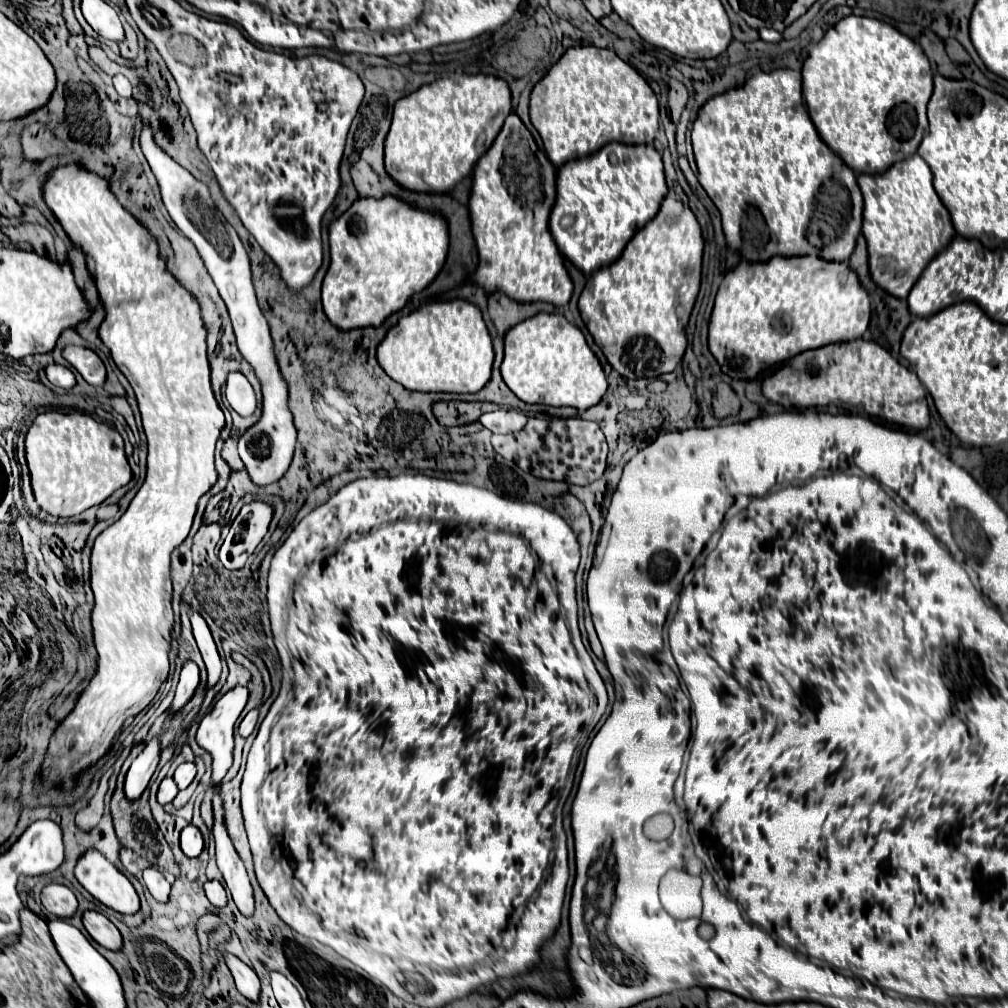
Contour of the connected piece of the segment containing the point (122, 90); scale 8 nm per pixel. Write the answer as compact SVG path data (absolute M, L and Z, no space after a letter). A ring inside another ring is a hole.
M115 75L113 77L113 87L121 97L131 97L131 83L127 81L127 77L123 75Z

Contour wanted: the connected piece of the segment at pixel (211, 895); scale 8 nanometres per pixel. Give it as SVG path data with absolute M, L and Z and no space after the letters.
M207 881L205 883L205 893L207 893L207 899L215 907L225 907L227 905L227 893L225 893L225 889L219 881Z

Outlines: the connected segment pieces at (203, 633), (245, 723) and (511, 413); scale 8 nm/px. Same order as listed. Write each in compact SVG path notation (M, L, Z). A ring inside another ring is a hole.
M193 613L191 617L191 625L193 625L193 635L195 635L195 641L199 645L199 651L203 655L203 661L207 665L207 689L213 689L221 677L221 657L217 653L217 647L215 647L215 641L211 637L211 631L207 627L207 623L203 621L201 615Z
M251 709L251 711L243 717L243 721L241 721L241 725L239 725L239 735L247 739L247 737L253 733L257 721L259 721L259 709Z
M497 409L491 413L483 413L479 417L479 421L492 432L492 435L509 435L509 433L515 433L525 427L527 415L523 415L521 411L515 411L515 409Z

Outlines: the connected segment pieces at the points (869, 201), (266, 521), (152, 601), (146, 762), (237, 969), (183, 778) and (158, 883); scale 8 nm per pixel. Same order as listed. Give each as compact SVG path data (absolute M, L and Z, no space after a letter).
M919 155L891 165L885 173L859 175L857 181L865 199L863 235L869 247L871 275L887 293L907 299L927 263L955 237L949 211L933 189L929 165Z
M249 501L241 507L231 523L229 537L221 545L219 559L227 569L241 569L247 557L263 541L273 519L273 505L265 501Z
M77 163L57 167L43 187L43 199L63 225L69 239L85 255L85 265L105 307L105 321L99 327L99 337L105 347L109 347L115 365L135 391L143 431L147 437L145 481L123 517L95 539L91 553L91 589L95 593L91 621L95 647L99 653L99 671L79 697L73 713L57 727L43 761L45 785L63 783L65 789L71 789L73 777L109 751L111 739L121 729L123 721L141 713L155 699L159 687L167 681L167 653L173 629L169 557L187 539L197 511L197 501L217 481L213 453L221 427L225 425L225 417L211 389L207 327L203 323L201 307L197 299L169 273L157 239L117 201L107 177L89 173Z
M153 737L139 753L139 757L131 763L125 777L125 795L129 799L137 799L149 785L149 779L155 773L155 767L159 763L159 753L161 753L159 737Z
M225 955L225 963L229 965L233 977L235 977L235 983L237 983L237 989L239 993L249 999L251 1003L259 1003L259 997L261 997L261 983L259 983L259 977L257 973L247 967L245 963L241 963L237 957L233 955Z
M181 763L173 773L173 781L179 791L187 789L187 785L193 781L193 777L195 777L195 763Z
M147 867L147 869L143 871L143 881L145 881L149 893L151 893L157 901L167 901L171 885L167 883L167 879L163 877L161 871L157 871L157 869L153 869L153 867Z

